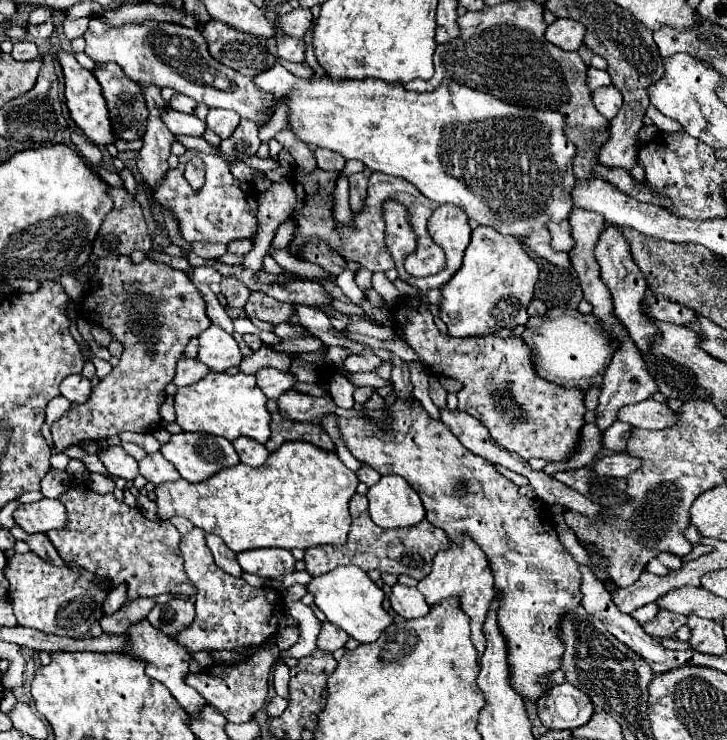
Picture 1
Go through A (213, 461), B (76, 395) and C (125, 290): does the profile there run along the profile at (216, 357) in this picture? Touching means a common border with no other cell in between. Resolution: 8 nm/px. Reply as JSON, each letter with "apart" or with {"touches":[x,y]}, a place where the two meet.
{"A":"apart","B":"apart","C":{"touches":[204,329]}}

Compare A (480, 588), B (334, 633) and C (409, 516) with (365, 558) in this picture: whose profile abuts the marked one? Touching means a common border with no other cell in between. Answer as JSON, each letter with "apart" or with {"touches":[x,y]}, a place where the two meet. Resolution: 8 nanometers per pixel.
{"A":{"touches":[433,558]},"B":"apart","C":{"touches":[386,527]}}

